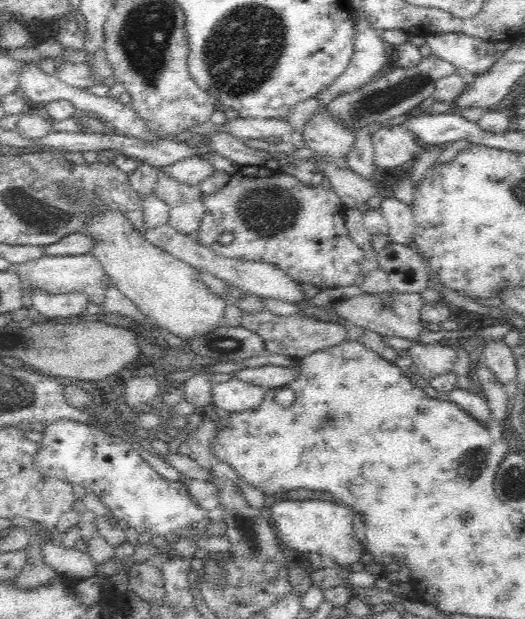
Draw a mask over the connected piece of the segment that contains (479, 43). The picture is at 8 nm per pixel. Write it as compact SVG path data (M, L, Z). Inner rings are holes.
M462 33L432 34L426 36L426 44L432 54L475 76L489 71L499 58L492 43Z

